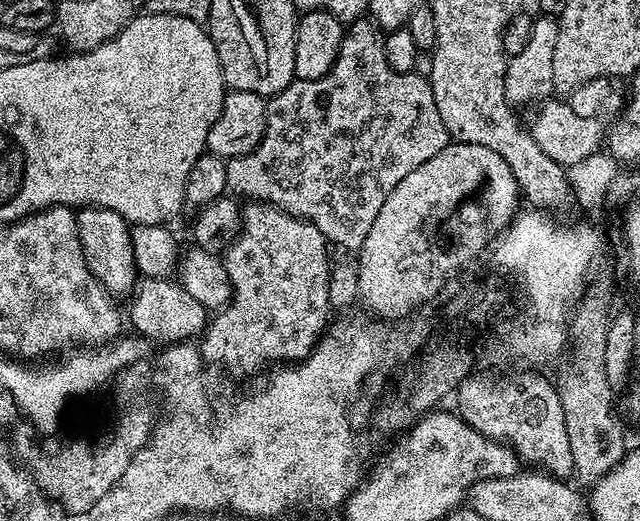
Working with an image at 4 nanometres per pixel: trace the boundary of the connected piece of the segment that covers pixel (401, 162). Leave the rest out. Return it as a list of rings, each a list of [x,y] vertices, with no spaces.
[[[365,17],[350,22],[345,27],[345,35],[341,39],[337,59],[328,73],[318,79],[294,78],[293,83],[287,89],[283,89],[266,102],[265,132],[259,145],[251,153],[230,159],[225,164],[228,190],[234,196],[246,195],[244,197],[246,200],[269,203],[272,207],[277,207],[280,211],[286,211],[288,215],[295,216],[296,219],[306,219],[308,223],[315,225],[315,229],[319,229],[319,233],[323,233],[326,241],[333,245],[338,243],[341,249],[360,249],[367,237],[367,229],[371,229],[371,221],[375,221],[379,209],[383,209],[383,201],[387,201],[391,189],[395,189],[395,185],[399,185],[399,181],[403,181],[407,173],[419,169],[423,161],[431,161],[431,157],[435,157],[439,149],[443,149],[451,142],[449,130],[443,125],[443,117],[439,117],[439,109],[435,109],[435,97],[431,93],[428,78],[424,74],[417,74],[408,71],[393,71],[391,65],[387,65],[385,40],[376,23]]]

